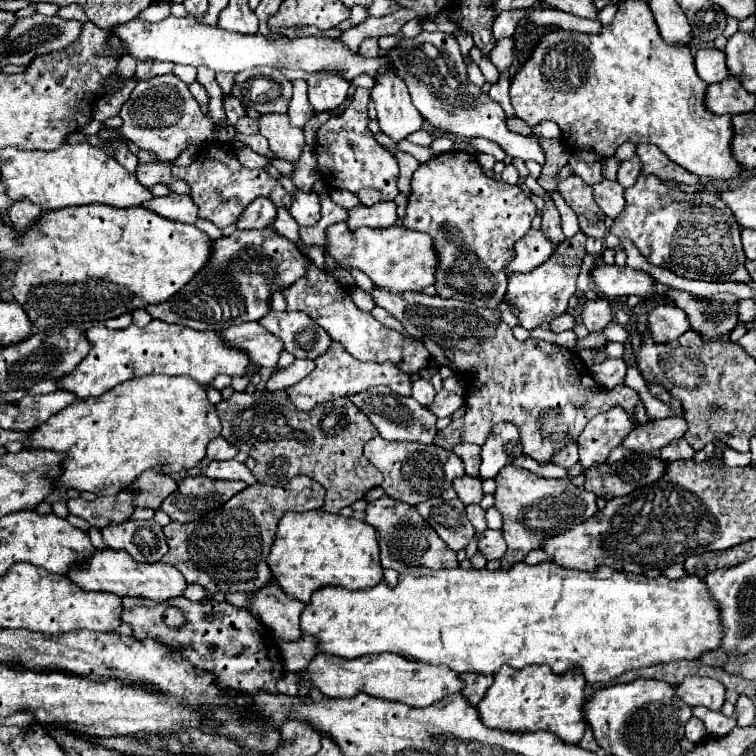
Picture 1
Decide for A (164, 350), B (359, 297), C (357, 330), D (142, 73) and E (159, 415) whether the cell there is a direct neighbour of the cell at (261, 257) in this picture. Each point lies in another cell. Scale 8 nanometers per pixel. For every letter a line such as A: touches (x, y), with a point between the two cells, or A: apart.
A: touches (186, 325)
B: apart
C: touches (300, 277)
D: apart
E: apart

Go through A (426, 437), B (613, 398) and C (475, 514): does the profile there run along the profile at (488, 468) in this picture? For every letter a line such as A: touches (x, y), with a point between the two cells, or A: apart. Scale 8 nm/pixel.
A: apart
B: touches (512, 423)
C: apart

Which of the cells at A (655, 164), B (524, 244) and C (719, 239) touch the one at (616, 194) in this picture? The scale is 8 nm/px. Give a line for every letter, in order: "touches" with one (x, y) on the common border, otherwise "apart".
A: apart
B: apart
C: touches (624, 204)

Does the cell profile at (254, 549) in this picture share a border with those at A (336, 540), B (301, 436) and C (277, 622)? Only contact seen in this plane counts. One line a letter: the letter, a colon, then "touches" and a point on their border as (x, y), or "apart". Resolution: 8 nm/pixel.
A: touches (276, 532)
B: touches (293, 477)
C: touches (262, 587)

